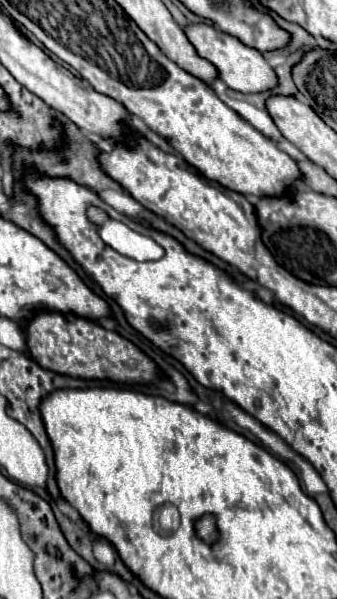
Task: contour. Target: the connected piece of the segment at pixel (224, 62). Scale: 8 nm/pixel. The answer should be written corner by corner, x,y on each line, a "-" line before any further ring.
189,23
185,27
185,35
189,37
189,41
195,45
197,53
205,59
209,59
217,71
219,71
219,79
241,93
261,93
261,91
271,91
273,87
279,85
277,73
269,67
269,63
265,61
265,57
261,53
257,53
257,49
249,49
245,45
241,45
241,41
237,41
235,37
229,37
227,33
221,33
219,29
215,29
213,25
193,25

